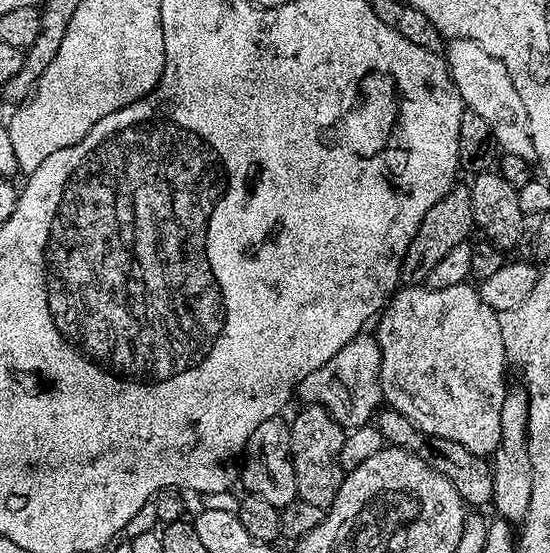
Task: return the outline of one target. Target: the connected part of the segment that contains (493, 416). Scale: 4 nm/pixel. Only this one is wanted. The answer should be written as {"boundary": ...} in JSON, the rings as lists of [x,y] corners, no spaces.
{"boundary":[[[465,281],[458,285],[446,285],[446,289],[434,289],[424,285],[404,285],[385,303],[384,310],[380,312],[374,323],[374,328],[376,327],[374,338],[380,350],[380,388],[384,394],[383,402],[391,410],[405,415],[425,435],[446,437],[446,441],[458,441],[458,445],[470,449],[470,453],[491,457],[495,455],[502,441],[502,401],[506,390],[506,382],[504,383],[506,356],[500,328],[500,315],[494,309],[490,309],[486,301],[482,301],[479,290],[473,284],[471,287],[470,284],[471,282]]]}

